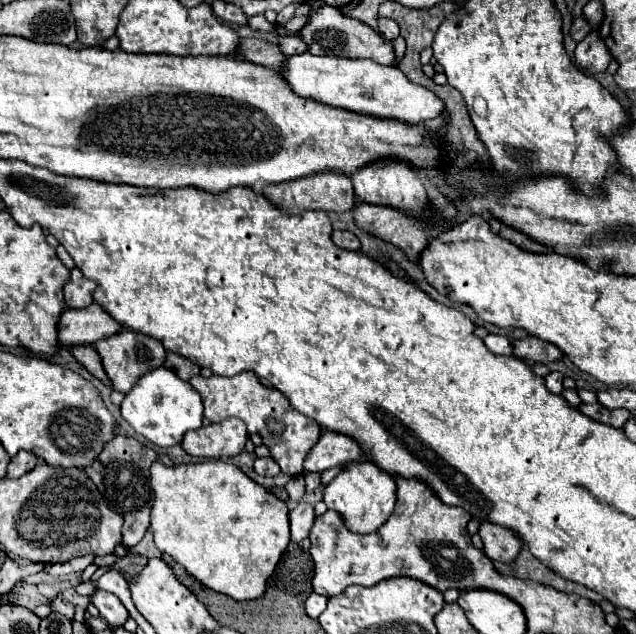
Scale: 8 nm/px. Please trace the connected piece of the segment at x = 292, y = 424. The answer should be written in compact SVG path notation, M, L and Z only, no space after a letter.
M198 375L198 377L190 379L190 385L200 393L202 405L204 405L204 417L208 421L218 423L218 421L222 421L226 417L238 417L238 419L242 419L246 423L246 427L248 427L248 433L258 433L262 437L264 445L272 451L272 459L280 465L282 473L292 475L292 477L296 477L296 475L302 473L302 463L306 459L306 451L320 439L322 427L318 427L318 423L314 423L314 419L310 419L310 417L294 411L292 405L290 405L290 401L286 399L286 395L282 391L264 387L256 379L256 375L236 375L236 377L218 377L218 375L212 375L208 379L204 379L204 377Z

